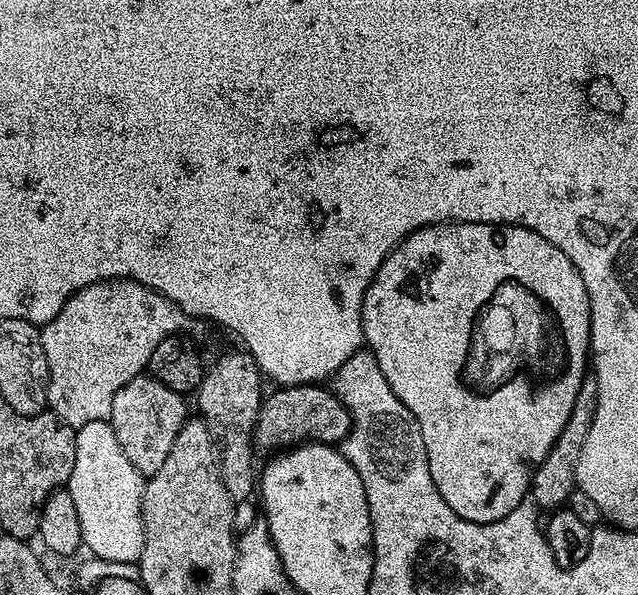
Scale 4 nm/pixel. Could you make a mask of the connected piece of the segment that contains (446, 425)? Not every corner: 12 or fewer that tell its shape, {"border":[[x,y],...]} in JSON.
{"border":[[429,224],[364,344],[454,514],[529,495],[590,368],[574,262]]}

